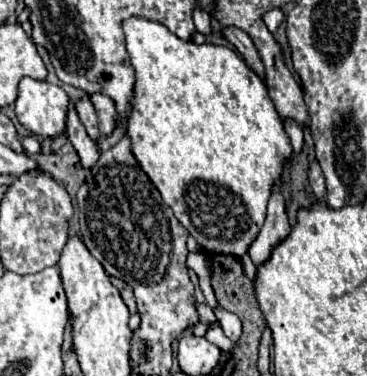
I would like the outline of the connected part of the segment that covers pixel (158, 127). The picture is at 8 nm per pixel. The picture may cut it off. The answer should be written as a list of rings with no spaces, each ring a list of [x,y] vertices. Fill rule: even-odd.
[[[128,18],[124,20],[124,34],[126,34],[126,48],[128,48],[128,56],[130,62],[136,70],[136,84],[134,84],[134,108],[132,108],[132,116],[128,120],[128,134],[132,140],[132,152],[138,160],[138,164],[142,166],[142,170],[148,174],[148,178],[154,182],[154,186],[158,188],[158,192],[162,194],[162,200],[174,210],[176,218],[180,220],[180,224],[190,232],[190,236],[196,238],[196,242],[210,254],[232,254],[242,258],[248,248],[252,246],[252,242],[256,240],[264,220],[266,220],[266,204],[272,196],[274,186],[282,180],[284,168],[290,164],[292,160],[292,144],[290,138],[284,130],[284,124],[268,96],[266,84],[262,82],[262,78],[244,62],[244,58],[240,54],[236,54],[234,50],[226,48],[226,46],[214,46],[214,44],[194,44],[192,40],[180,40],[178,36],[174,36],[172,32],[168,32],[168,28],[164,28],[158,22],[150,22],[144,18]]]

